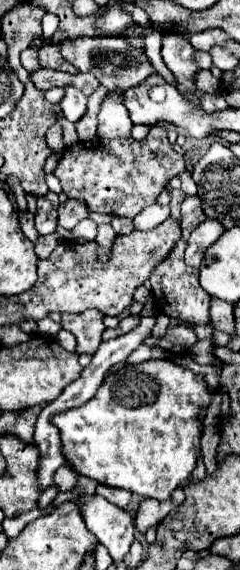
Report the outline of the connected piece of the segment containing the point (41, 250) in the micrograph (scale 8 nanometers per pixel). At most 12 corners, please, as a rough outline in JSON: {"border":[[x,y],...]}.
{"border":[[56,232],[40,236],[36,256],[48,258],[54,246],[64,242]]}

